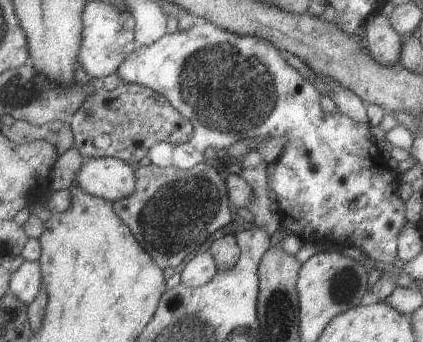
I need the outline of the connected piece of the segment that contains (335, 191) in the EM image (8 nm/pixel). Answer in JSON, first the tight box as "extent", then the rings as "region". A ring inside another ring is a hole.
{"extent":[116,20,407,265],"region":[[[196,20],[196,23],[187,29],[187,31],[176,31],[171,35],[163,35],[159,41],[153,43],[150,46],[138,47],[133,50],[119,65],[116,73],[121,82],[125,84],[139,84],[155,90],[161,94],[182,116],[191,120],[194,127],[193,137],[191,141],[183,143],[183,145],[173,145],[169,143],[161,142],[155,144],[147,157],[151,159],[151,163],[159,167],[173,167],[182,170],[191,169],[194,165],[199,162],[206,161],[205,151],[209,147],[219,150],[229,148],[233,143],[237,143],[238,140],[242,139],[269,139],[269,137],[275,139],[285,139],[283,149],[279,153],[278,157],[274,160],[273,171],[267,176],[267,185],[270,191],[275,191],[277,194],[276,201],[279,205],[279,215],[281,216],[282,226],[285,227],[287,233],[291,233],[301,239],[304,243],[321,244],[327,243],[333,245],[337,244],[339,248],[350,248],[357,247],[361,249],[362,253],[366,254],[372,260],[381,261],[386,265],[390,265],[397,259],[397,244],[399,243],[398,237],[400,231],[407,222],[405,219],[405,201],[401,199],[400,193],[400,175],[395,173],[391,169],[387,162],[387,155],[385,155],[379,147],[377,147],[378,141],[371,134],[371,124],[367,121],[355,121],[347,115],[343,115],[340,111],[335,113],[325,113],[321,109],[320,102],[322,93],[319,93],[309,81],[305,81],[300,72],[298,72],[293,66],[291,66],[282,56],[279,49],[275,49],[271,45],[270,41],[265,39],[259,39],[259,37],[249,37],[249,35],[237,35],[236,33],[224,30],[223,28],[213,25],[213,23],[205,20]]]}

